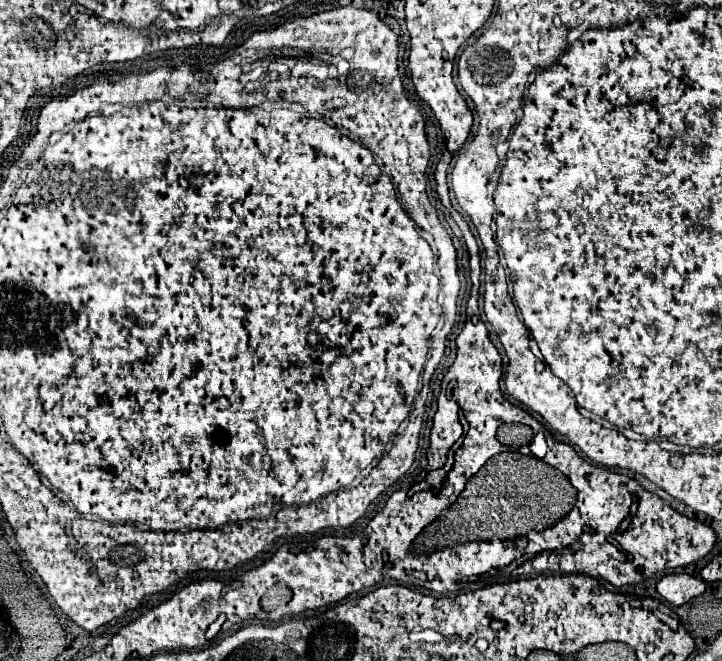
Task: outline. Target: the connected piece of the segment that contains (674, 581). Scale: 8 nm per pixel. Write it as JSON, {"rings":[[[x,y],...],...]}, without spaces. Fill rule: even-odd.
{"rings":[[[668,574],[656,584],[658,594],[672,606],[682,606],[706,590],[704,580],[690,574]]]}

